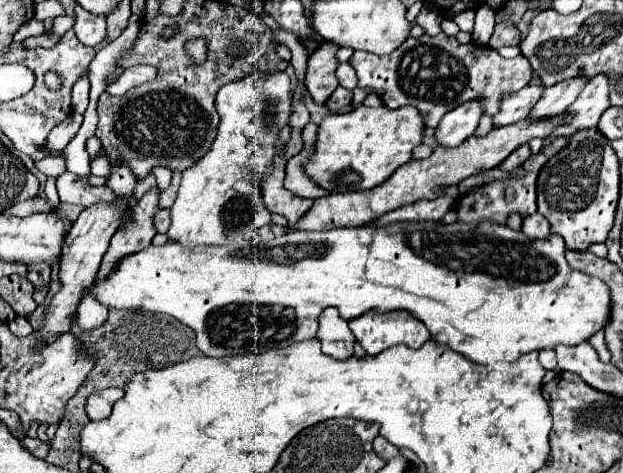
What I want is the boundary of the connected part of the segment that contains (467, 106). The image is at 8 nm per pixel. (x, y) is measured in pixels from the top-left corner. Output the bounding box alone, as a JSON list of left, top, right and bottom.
[435,102,481,148]

